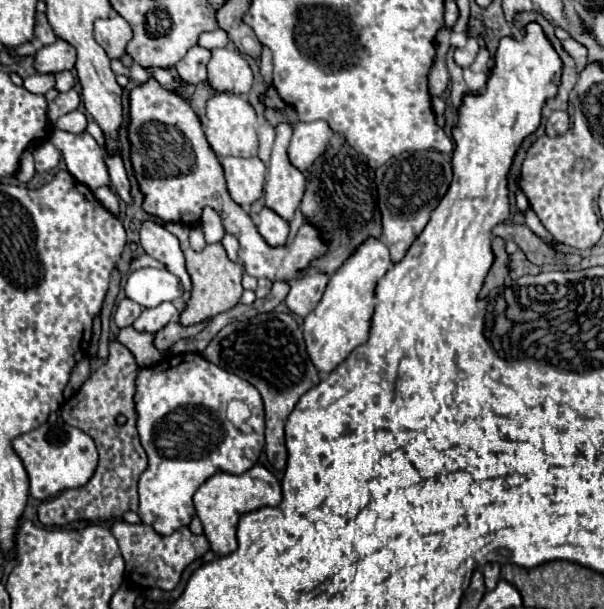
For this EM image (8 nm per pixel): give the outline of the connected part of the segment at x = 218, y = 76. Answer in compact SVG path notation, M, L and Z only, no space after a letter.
M212 49L212 59L208 63L208 81L216 91L246 95L252 87L252 69L238 51Z

